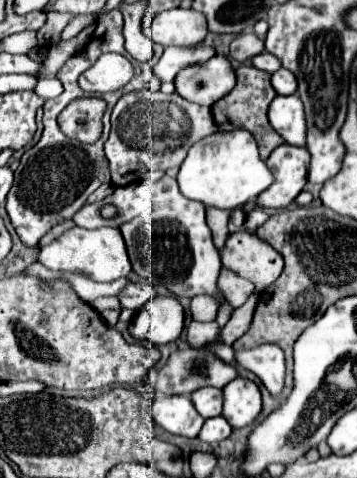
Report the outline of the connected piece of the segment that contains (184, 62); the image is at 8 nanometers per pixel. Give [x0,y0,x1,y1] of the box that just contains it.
[154,45,216,81]

